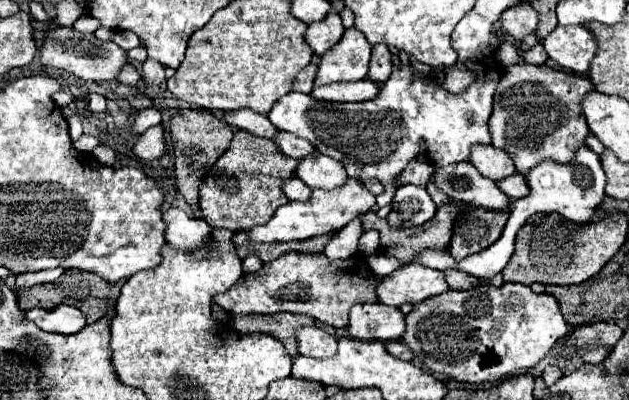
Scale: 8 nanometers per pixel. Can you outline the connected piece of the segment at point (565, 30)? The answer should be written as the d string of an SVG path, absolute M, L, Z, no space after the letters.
M557 25L543 39L543 47L561 69L573 73L585 73L597 51L595 37L583 25Z

